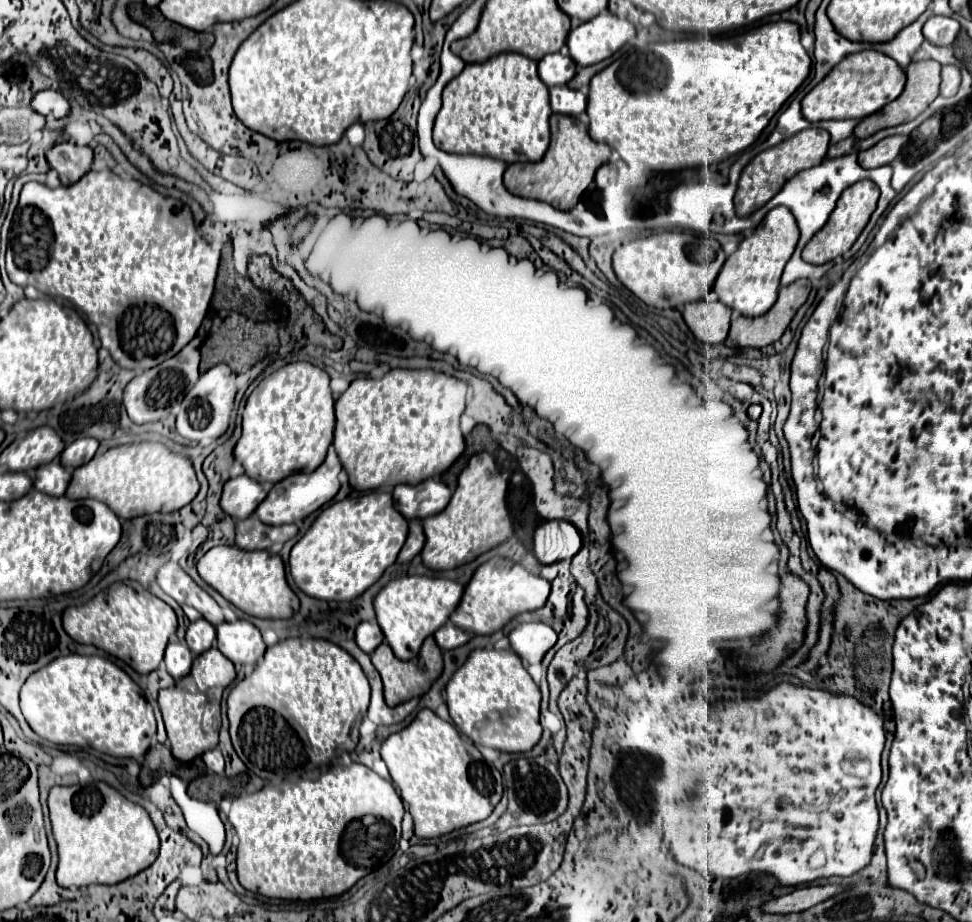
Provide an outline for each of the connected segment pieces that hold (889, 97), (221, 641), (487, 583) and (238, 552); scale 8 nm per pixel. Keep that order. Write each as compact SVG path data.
M863 50L863 52L857 52L853 56L847 56L843 58L801 102L803 106L803 116L809 120L809 122L821 122L821 120L837 120L837 118L865 118L865 116L871 116L875 112L879 112L885 104L893 102L901 92L903 92L903 86L905 86L905 72L899 68L899 64L895 64L895 60L891 60L889 56L877 52L877 50Z
M247 620L219 624L217 648L233 664L255 664L265 654L261 632Z
M493 558L477 568L471 582L465 588L459 608L451 614L451 622L457 628L463 628L469 634L489 636L501 630L507 622L523 612L533 612L547 602L551 584L537 574L531 574L521 564L515 564L509 558Z
M215 546L197 564L201 578L225 600L257 618L291 618L299 610L299 598L285 576L285 562L269 550L247 552L237 546Z

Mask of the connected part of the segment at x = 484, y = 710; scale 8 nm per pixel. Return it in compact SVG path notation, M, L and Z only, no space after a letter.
M473 650L467 662L453 674L447 684L447 706L455 728L473 740L473 744L489 746L501 752L529 752L541 738L539 724L541 692L529 672L523 668L521 658L511 650Z

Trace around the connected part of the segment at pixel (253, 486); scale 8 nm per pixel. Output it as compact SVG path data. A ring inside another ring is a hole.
M249 476L227 480L221 496L221 508L235 520L243 520L267 498L267 490Z

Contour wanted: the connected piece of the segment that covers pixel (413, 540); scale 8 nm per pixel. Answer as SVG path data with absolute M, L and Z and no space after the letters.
M411 520L409 522L409 536L407 536L407 542L403 546L403 550L399 552L399 562L411 562L421 550L423 550L423 544L425 544L425 534L423 534L423 528L419 526L417 520Z

